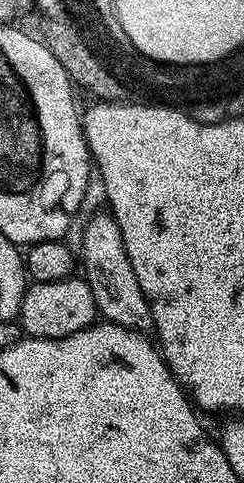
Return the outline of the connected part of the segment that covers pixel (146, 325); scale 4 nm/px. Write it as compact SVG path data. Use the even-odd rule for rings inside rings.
M103 212L85 231L80 249L78 245L78 261L82 269L84 265L83 280L87 281L94 295L97 314L103 320L147 334L152 329L152 312L148 300L142 295L142 287L138 287L138 275L134 275L134 267L130 267L130 255L126 255L126 243L122 243L122 231L118 223L111 212Z

